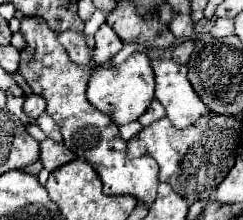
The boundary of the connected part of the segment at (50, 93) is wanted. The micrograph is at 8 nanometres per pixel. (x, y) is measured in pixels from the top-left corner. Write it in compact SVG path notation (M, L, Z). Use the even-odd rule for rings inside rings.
M38 16L24 18L20 26L20 34L24 36L26 46L20 52L18 72L26 78L32 92L46 100L46 112L62 128L64 144L76 156L92 164L92 168L98 172L104 184L106 194L130 194L136 196L136 200L144 200L152 204L156 198L156 186L160 182L158 164L150 156L128 158L126 140L118 138L118 126L110 120L110 116L96 110L86 100L86 84L92 70L70 64L66 50L58 42L58 32L50 30L46 20Z

